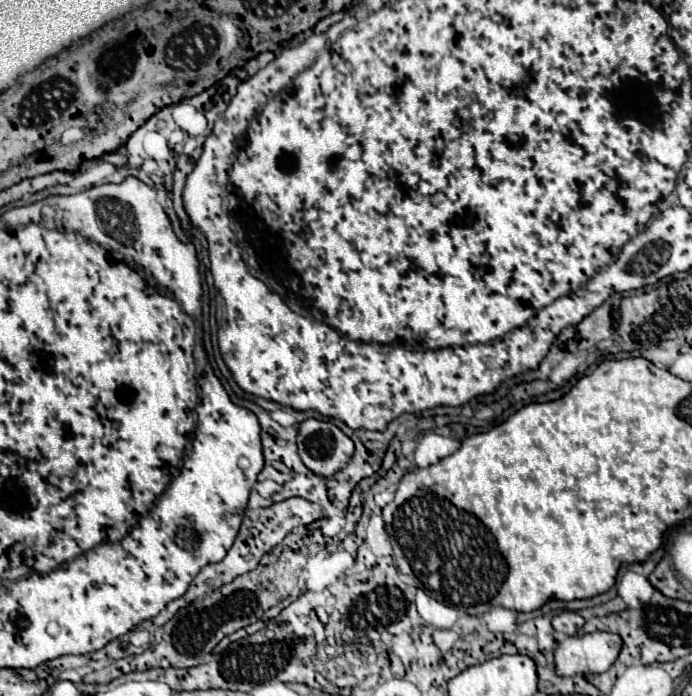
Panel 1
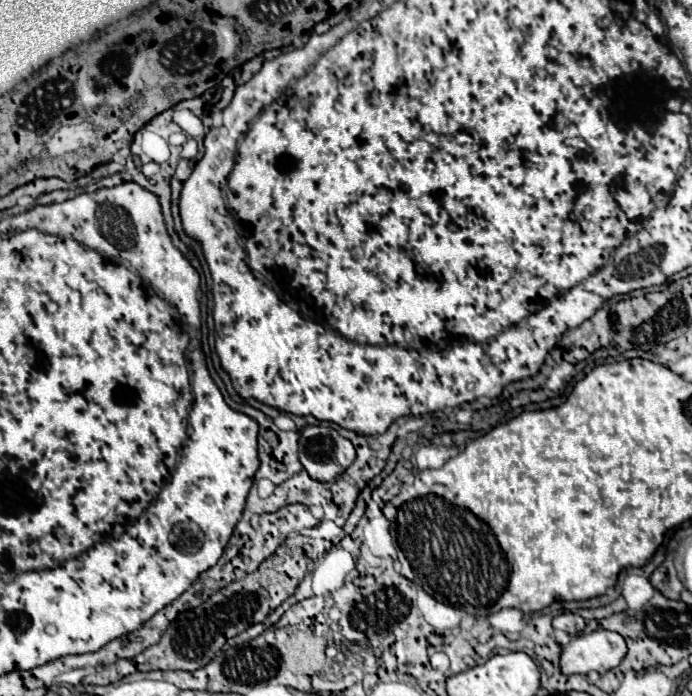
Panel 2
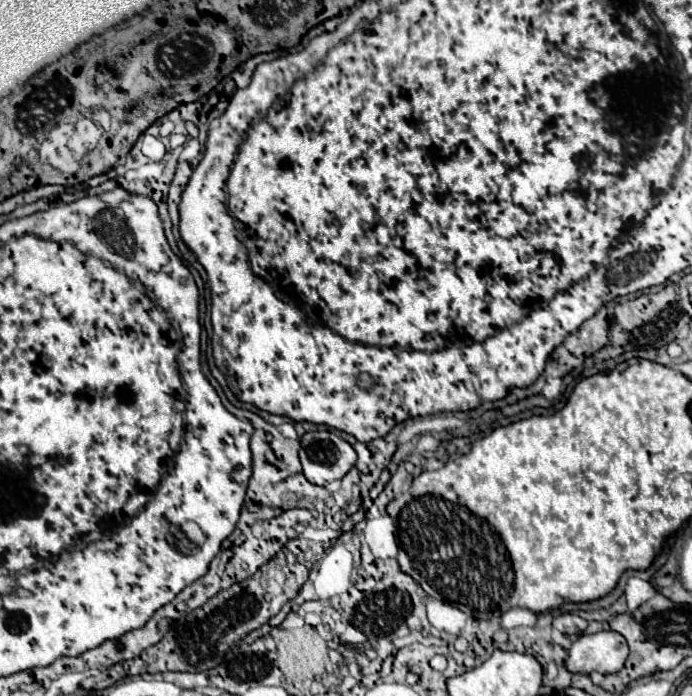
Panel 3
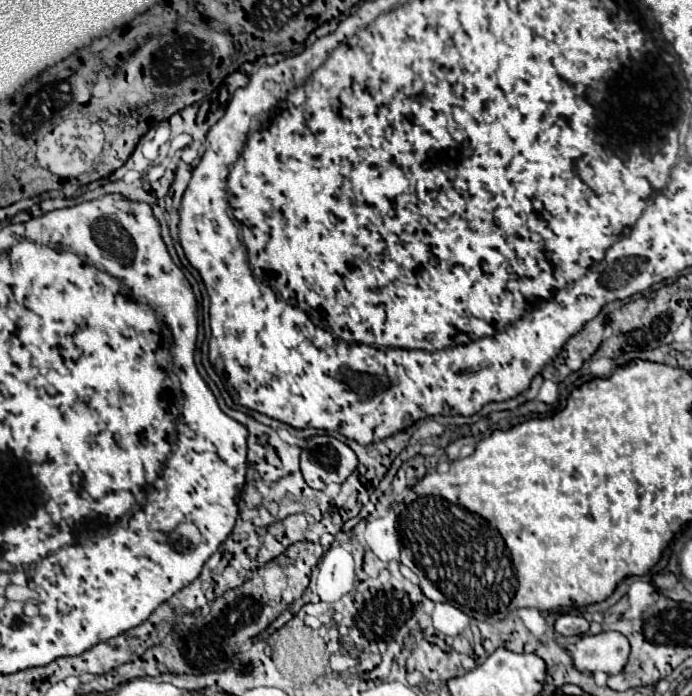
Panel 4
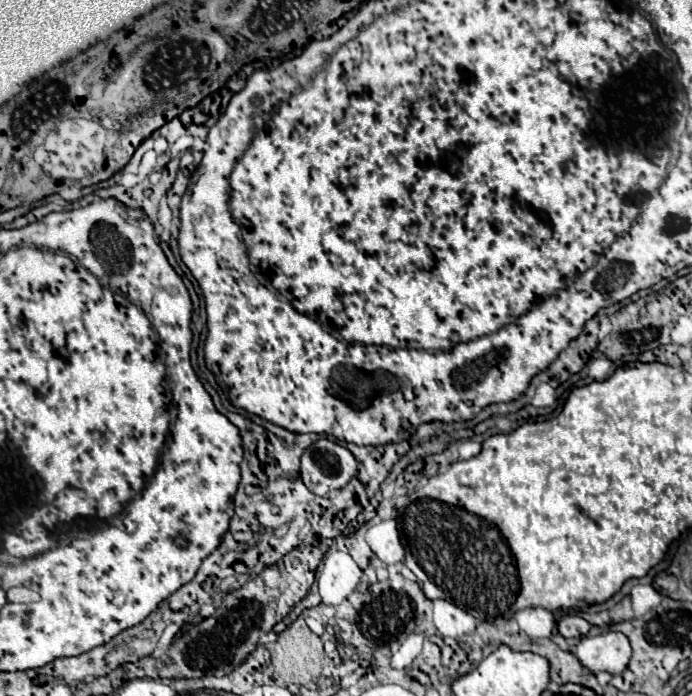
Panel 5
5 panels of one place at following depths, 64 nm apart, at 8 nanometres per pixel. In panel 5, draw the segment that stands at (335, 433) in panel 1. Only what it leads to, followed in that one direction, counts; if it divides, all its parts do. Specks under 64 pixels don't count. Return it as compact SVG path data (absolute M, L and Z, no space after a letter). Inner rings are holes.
M326 436L318 438L302 454L300 476L306 488L318 496L334 488L344 488L356 472L358 462L352 452Z

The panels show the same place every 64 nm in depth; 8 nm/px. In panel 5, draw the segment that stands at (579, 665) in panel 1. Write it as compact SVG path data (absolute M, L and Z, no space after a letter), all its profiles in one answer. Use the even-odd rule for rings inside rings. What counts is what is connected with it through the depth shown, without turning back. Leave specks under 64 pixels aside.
M604 632L598 636L584 636L576 644L574 656L590 672L620 674L630 660L630 642L622 632Z

